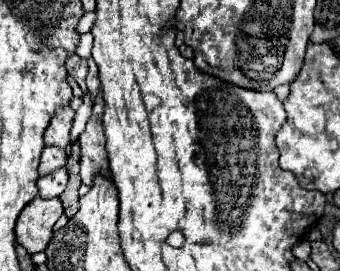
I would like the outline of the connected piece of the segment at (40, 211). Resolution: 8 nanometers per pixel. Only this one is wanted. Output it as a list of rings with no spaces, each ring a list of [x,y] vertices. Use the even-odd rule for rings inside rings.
[[[34,198],[18,216],[16,224],[16,240],[22,244],[30,254],[42,252],[50,238],[52,226],[62,216],[64,208],[60,198]]]

